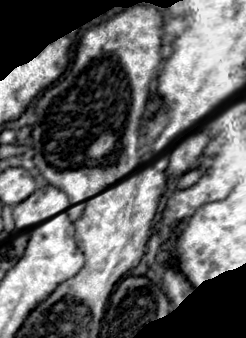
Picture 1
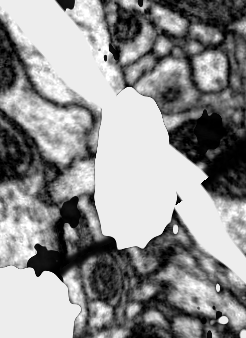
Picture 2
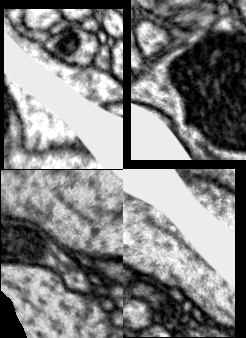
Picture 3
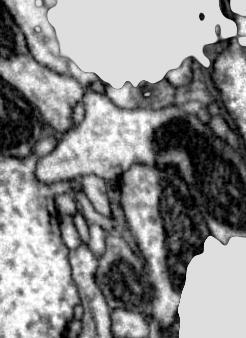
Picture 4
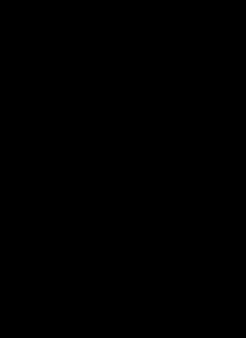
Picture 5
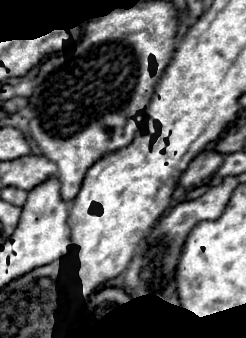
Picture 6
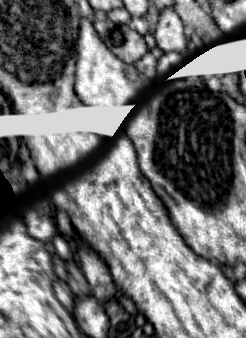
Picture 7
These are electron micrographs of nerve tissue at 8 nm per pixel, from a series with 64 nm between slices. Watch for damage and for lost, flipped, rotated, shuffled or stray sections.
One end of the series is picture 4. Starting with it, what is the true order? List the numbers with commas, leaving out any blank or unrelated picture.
4, 2, 1, 6, 3, 7

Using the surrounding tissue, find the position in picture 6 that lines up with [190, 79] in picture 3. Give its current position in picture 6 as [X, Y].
[65, 120]

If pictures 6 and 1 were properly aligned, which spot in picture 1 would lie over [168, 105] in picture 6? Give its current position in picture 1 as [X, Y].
[166, 119]

